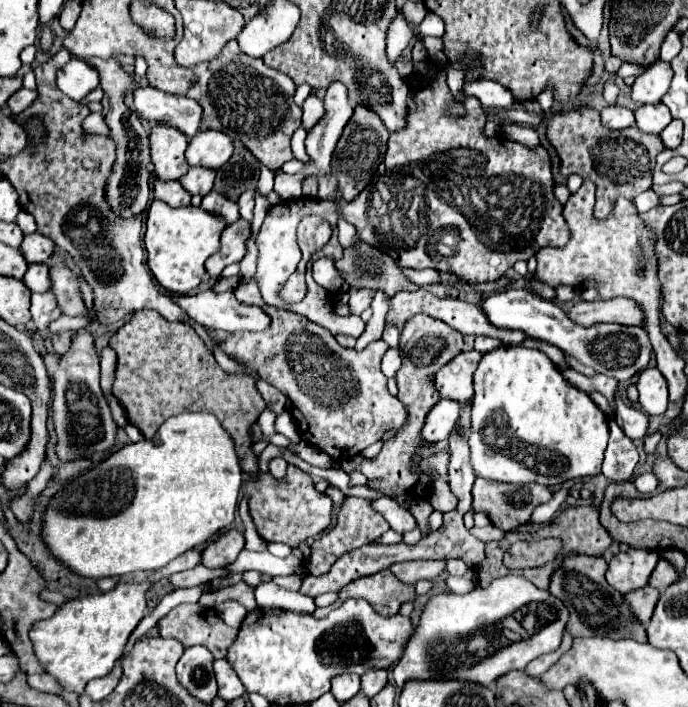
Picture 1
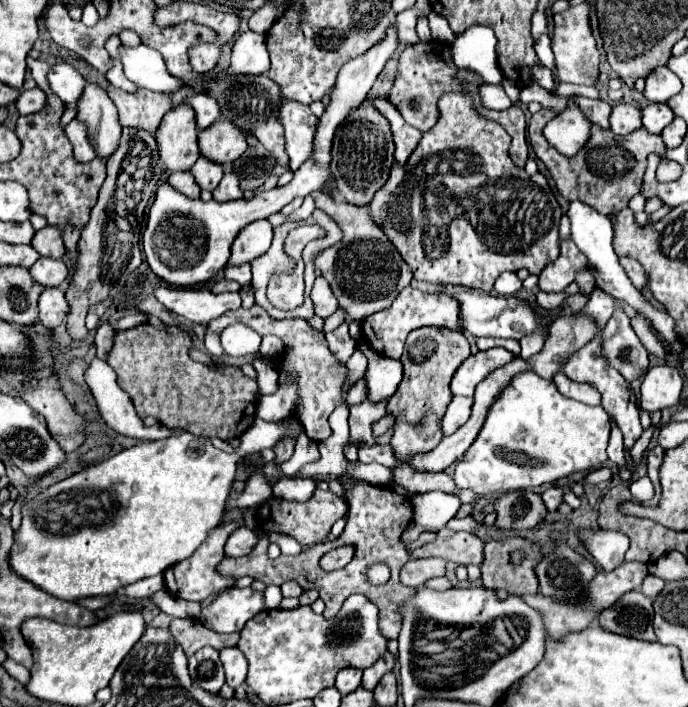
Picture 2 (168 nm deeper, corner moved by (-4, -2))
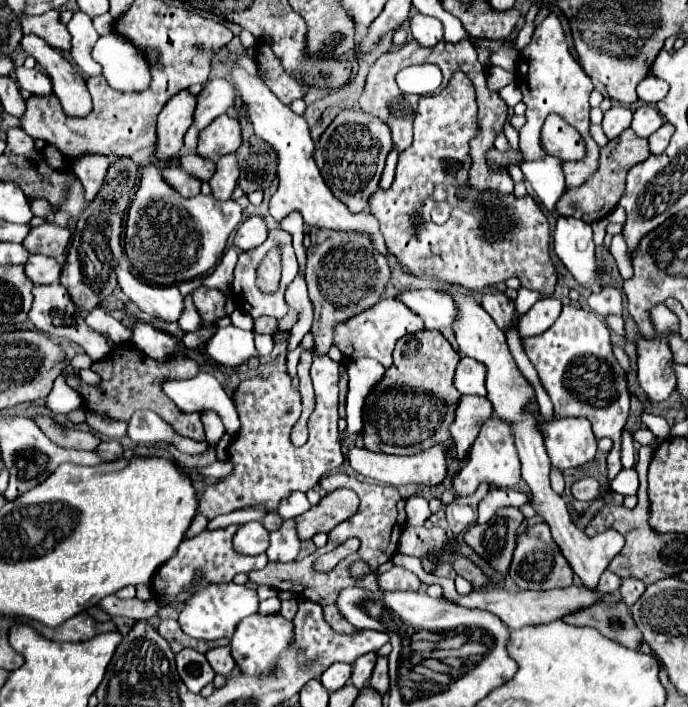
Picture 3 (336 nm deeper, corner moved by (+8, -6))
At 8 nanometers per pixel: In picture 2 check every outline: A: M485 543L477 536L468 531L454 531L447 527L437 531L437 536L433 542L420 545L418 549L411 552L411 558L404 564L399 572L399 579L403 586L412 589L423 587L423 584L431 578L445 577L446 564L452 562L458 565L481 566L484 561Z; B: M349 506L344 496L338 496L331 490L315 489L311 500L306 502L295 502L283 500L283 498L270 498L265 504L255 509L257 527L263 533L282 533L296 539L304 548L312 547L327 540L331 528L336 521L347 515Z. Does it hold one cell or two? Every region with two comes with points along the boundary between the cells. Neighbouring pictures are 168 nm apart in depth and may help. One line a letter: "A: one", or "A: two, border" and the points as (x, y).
A: two, border (411, 558), (437, 556), (441, 557), (446, 563)
B: one

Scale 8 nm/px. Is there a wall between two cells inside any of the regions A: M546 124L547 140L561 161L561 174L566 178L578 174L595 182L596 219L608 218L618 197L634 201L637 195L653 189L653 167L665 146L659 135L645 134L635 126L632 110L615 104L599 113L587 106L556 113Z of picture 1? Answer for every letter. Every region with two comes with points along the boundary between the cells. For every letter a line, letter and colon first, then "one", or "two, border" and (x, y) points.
A: two, border (600, 113), (600, 121), (610, 129), (622, 129), (632, 124), (634, 125)

